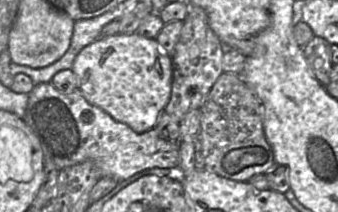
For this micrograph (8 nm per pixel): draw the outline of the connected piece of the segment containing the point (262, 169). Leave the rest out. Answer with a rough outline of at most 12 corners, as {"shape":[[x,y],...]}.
{"shape":[[222,73],[201,107],[205,170],[238,182],[277,164],[263,108]]}

